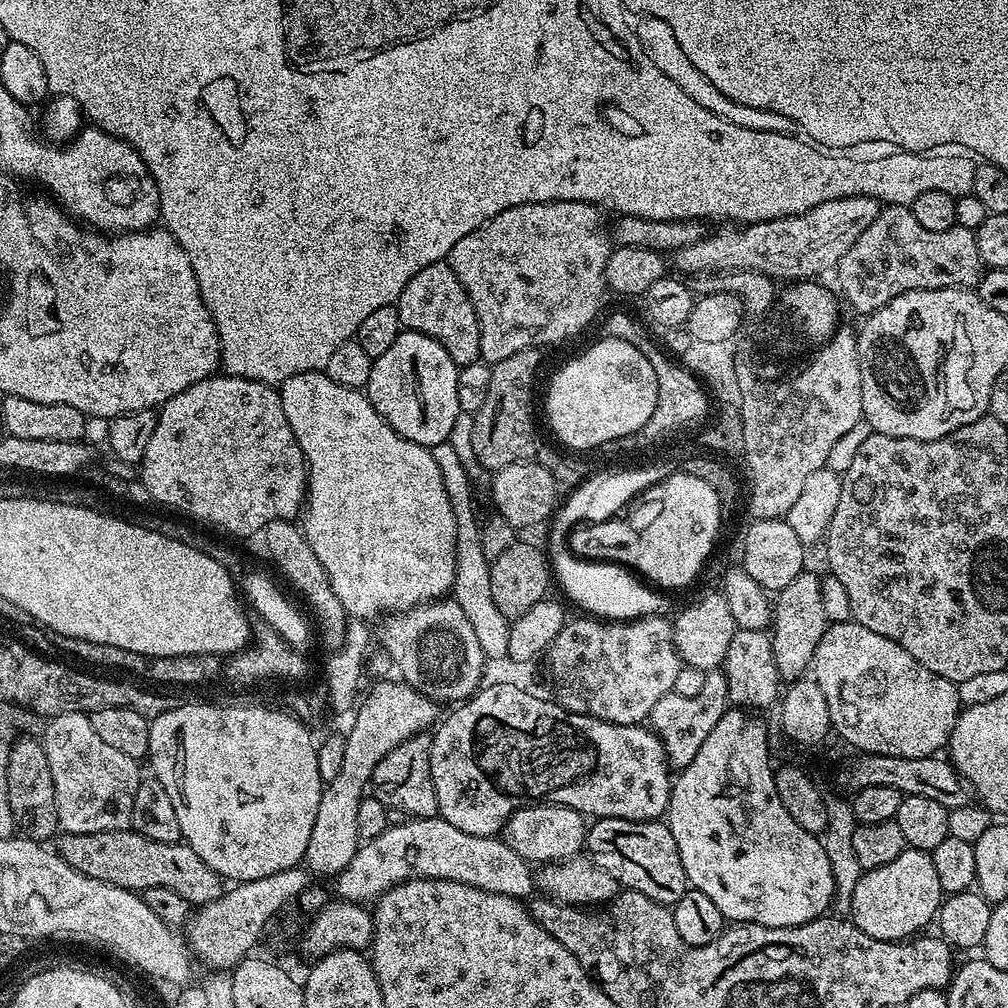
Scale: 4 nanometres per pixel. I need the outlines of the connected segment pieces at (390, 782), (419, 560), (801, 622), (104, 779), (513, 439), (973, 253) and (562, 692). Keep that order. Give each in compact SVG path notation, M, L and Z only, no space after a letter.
M428 734L412 736L406 742L394 746L378 766L370 781L370 792L385 808L404 812L405 817L425 820L438 813L438 798L434 794L434 778L430 774L430 750L432 737Z
M340 386L340 484L316 484L316 500L305 499L302 509L302 531L306 542L312 544L314 555L322 562L322 570L330 578L330 586L343 600L351 615L383 617L386 610L413 608L421 602L437 601L453 591L456 582L456 515L449 504L446 486L440 479L440 467L429 449L402 438L376 414L374 406L363 391Z
M805 570L775 597L770 635L781 681L799 680L809 671L818 642L822 642L822 634L828 628L829 620L823 610L820 587L821 577L815 576L811 570Z
M67 712L45 724L42 743L46 762L50 762L50 778L54 778L59 827L74 834L127 829L132 822L134 794L142 779L141 765L107 744L94 731L91 715Z
M541 349L518 350L510 358L492 365L490 391L482 410L478 410L473 422L473 448L477 462L484 470L510 466L514 462L533 459L536 452L536 420L532 417L532 383L540 368Z
M889 204L881 207L874 222L842 255L835 266L834 277L843 303L845 300L856 312L871 314L886 306L886 302L898 298L898 294L910 290L975 289L985 271L986 265L978 254L978 238L973 229L926 230L914 219L911 207Z
M580 614L577 620L565 619L564 625L558 630L558 634L550 642L546 653L548 660L548 676L552 679L552 692L556 703L568 712L582 714L583 716L593 716L599 720L605 720L611 724L638 724L643 725L648 719L650 710L654 710L654 702L672 691L674 678L678 675L678 670L682 666L680 655L676 652L674 638L672 637L672 620L668 616L646 616L637 620L605 620L597 619L595 616Z

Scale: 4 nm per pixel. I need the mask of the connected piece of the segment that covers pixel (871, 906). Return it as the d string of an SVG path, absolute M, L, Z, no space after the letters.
M907 847L898 858L886 862L886 866L862 872L854 887L850 919L862 934L870 934L870 938L903 942L923 933L927 929L924 927L935 921L941 899L932 854Z

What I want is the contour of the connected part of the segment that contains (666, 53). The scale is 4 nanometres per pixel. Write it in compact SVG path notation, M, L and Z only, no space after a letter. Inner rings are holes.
M640 16L638 22L635 23L634 31L646 58L650 58L650 62L654 62L654 66L658 66L658 70L662 70L662 74L670 78L670 82L675 82L685 94L690 94L690 98L694 98L698 106L710 110L710 114L718 114L718 118L726 118L726 122L734 122L734 126L746 126L746 130L766 130L770 134L787 136L797 135L796 124L790 122L790 118L785 118L783 114L774 114L774 110L762 110L754 106L742 106L742 102L734 102L734 98L726 98L726 94L722 94L722 90L717 90L710 83L710 78L706 78L706 74L702 74L702 70L698 70L698 66L694 66L694 62L690 62L686 54L682 54L682 46L678 46L678 38L674 38L674 30L670 30L666 22L653 16Z

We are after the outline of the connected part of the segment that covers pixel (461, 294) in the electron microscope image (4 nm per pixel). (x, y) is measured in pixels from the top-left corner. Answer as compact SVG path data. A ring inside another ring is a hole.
M439 260L418 270L418 274L414 274L414 278L410 278L410 282L406 282L406 290L402 290L402 294L396 299L394 306L400 315L401 325L407 331L421 332L434 338L444 347L446 354L450 354L450 358L454 358L454 362L458 366L475 364L480 360L480 323L476 317L476 311L462 282L458 282L454 270L444 260Z

